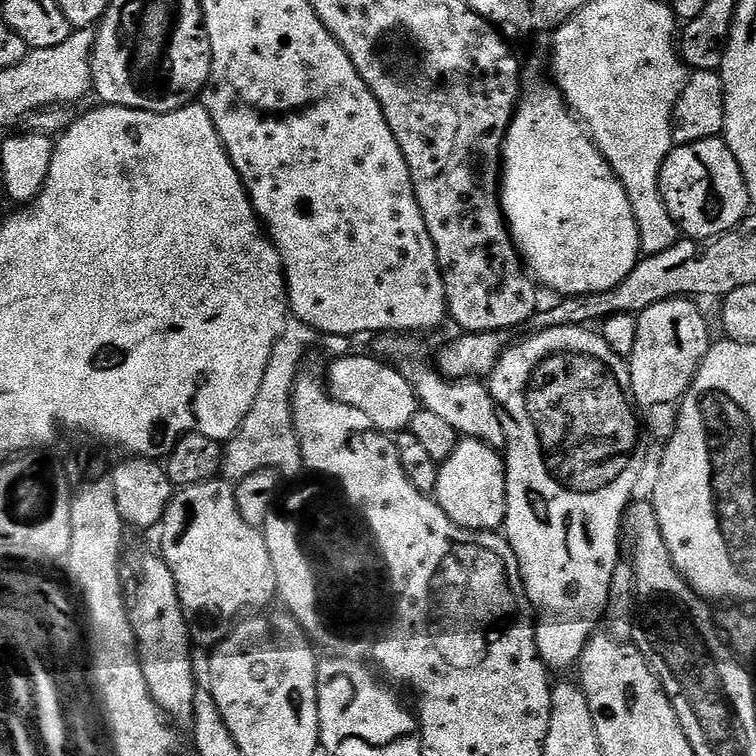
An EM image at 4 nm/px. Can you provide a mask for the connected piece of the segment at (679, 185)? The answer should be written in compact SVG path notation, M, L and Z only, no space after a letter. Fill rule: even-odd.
M722 138L673 147L662 166L660 189L670 218L674 218L681 233L689 240L713 240L739 226L750 212L738 158L730 154L730 146Z

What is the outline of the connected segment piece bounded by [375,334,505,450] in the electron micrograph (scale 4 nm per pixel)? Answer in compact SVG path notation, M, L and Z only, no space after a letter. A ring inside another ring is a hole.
M380 334L375 337L375 351L387 363L399 368L410 382L417 401L430 414L438 414L445 422L450 422L461 437L469 440L481 440L484 444L500 450L505 447L504 427L500 421L500 409L492 401L492 393L488 391L487 383L476 378L449 378L437 370L431 363L424 361L424 348L415 344L408 334Z

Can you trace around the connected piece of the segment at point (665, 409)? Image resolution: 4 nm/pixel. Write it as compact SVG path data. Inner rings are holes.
M692 298L663 300L650 306L645 312L639 313L638 339L634 342L631 356L627 357L630 382L632 383L632 399L638 409L638 415L647 435L649 432L654 439L660 440L660 442L667 442L674 434L676 419L680 413L680 404L710 347L708 320L700 313L700 308L696 304L699 303Z

